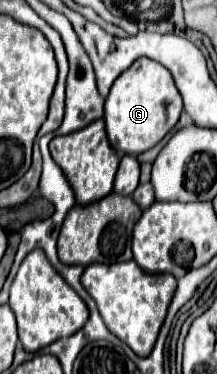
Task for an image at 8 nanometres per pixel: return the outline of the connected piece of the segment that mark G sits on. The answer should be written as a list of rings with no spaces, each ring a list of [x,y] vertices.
[[[138,58],[126,72],[118,76],[104,104],[104,122],[110,146],[118,156],[138,156],[156,146],[178,122],[182,114],[182,98],[168,70],[150,60]]]

